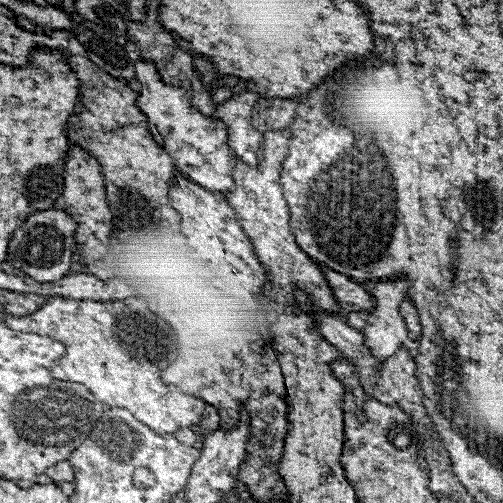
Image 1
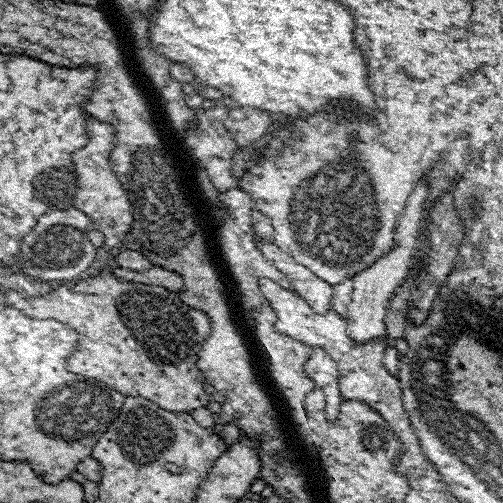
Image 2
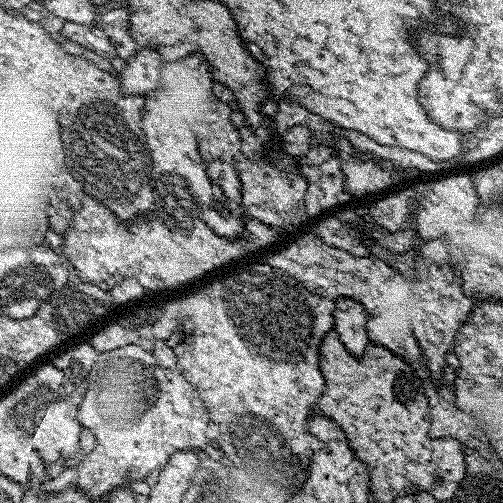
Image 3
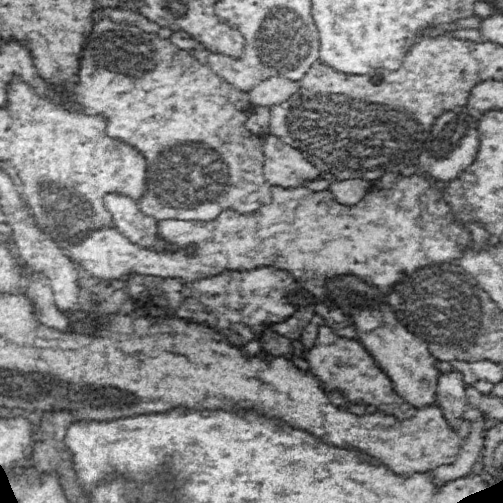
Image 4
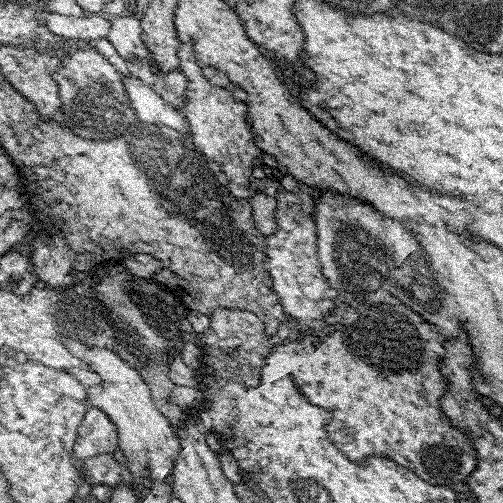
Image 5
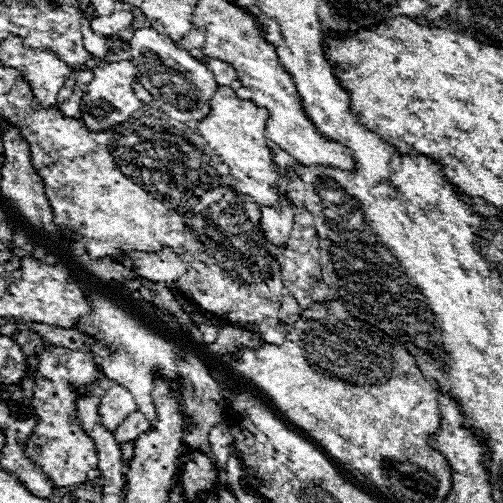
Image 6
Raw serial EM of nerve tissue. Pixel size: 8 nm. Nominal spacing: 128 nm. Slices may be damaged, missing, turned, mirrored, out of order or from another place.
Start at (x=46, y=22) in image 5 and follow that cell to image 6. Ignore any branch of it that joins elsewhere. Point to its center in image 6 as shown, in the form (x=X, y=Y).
(x=107, y=25)

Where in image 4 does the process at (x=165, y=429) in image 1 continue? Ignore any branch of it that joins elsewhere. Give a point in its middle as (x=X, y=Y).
(x=382, y=118)

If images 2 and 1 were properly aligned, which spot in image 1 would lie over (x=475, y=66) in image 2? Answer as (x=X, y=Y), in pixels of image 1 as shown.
(x=487, y=62)

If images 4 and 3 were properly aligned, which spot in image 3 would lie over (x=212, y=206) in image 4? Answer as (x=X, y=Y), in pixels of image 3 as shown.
(x=264, y=273)

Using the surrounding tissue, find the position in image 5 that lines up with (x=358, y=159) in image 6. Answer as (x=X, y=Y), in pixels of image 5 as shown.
(x=353, y=162)

